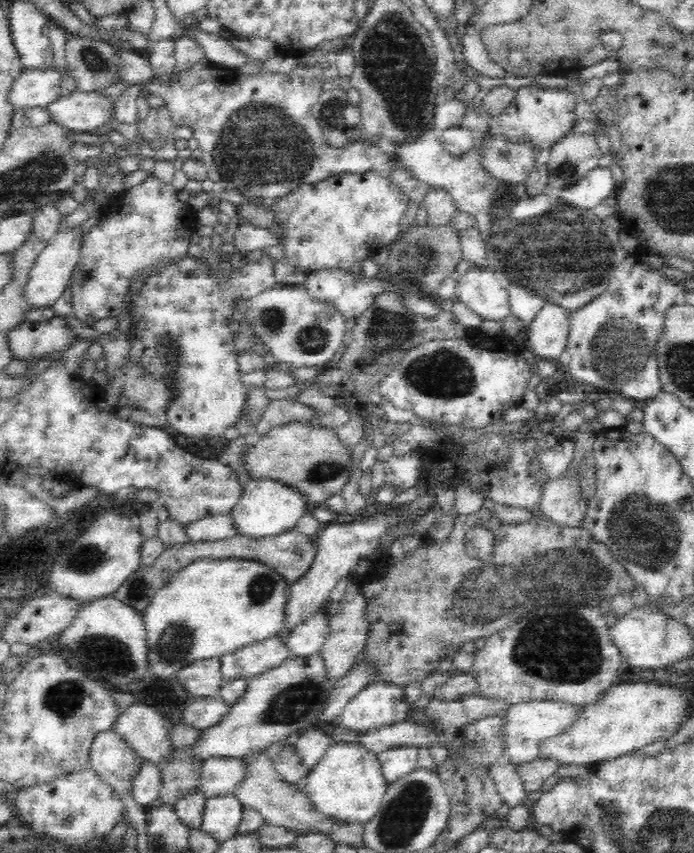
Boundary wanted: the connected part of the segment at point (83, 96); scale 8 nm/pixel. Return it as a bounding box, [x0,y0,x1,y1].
[42,89,114,132]

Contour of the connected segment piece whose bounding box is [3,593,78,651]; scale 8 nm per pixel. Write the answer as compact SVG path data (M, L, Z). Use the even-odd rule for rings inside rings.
M56 593L27 600L12 620L12 626L6 626L3 639L11 645L26 644L39 651L68 624L76 604L77 600Z

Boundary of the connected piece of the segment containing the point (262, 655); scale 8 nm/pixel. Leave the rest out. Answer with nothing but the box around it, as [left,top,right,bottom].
[218,637,290,683]

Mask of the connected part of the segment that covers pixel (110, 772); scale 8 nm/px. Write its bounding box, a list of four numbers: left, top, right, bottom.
[87,729,139,795]

